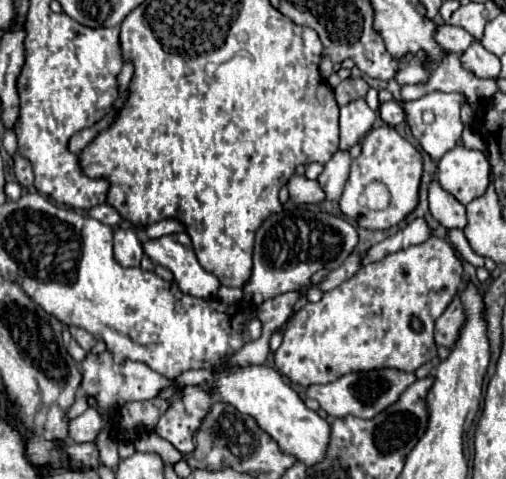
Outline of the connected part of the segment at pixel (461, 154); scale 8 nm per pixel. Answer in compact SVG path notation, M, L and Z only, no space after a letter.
M452 148L438 162L438 182L462 204L468 204L490 186L490 164L480 150Z

